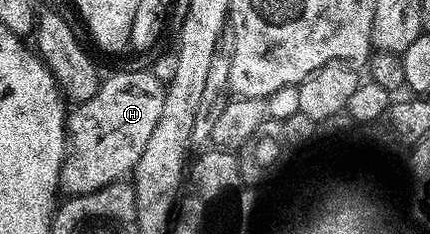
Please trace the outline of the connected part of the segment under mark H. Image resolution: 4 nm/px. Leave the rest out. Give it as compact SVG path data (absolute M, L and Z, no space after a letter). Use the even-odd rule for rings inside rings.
M150 70L119 71L100 82L97 93L84 103L78 104L67 117L67 154L63 157L63 168L59 173L60 188L68 196L93 193L110 183L118 183L134 172L137 161L141 161L141 153L145 153L145 145L153 134L153 129L161 117L161 105L165 84L157 81Z

